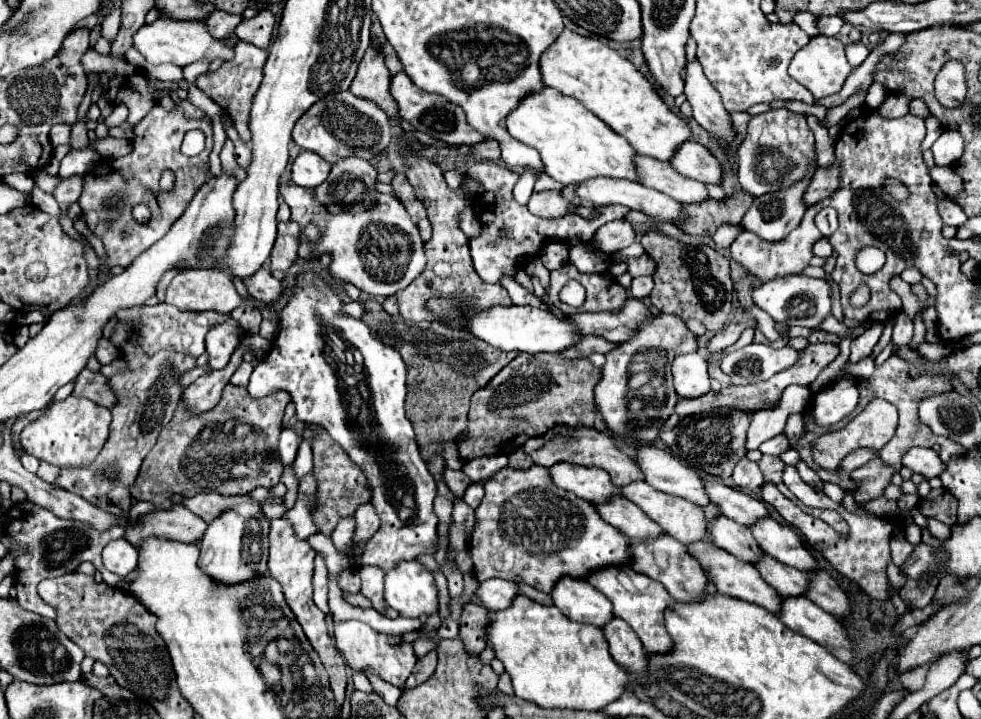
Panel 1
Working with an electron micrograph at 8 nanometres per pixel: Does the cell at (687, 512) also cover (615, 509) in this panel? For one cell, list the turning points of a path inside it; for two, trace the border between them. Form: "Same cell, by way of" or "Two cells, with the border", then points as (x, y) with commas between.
Two cells, with the border (621, 494), (629, 499), (629, 501), (636, 503), (637, 507), (640, 507), (645, 512), (645, 515), (648, 515), (663, 529), (664, 534)

